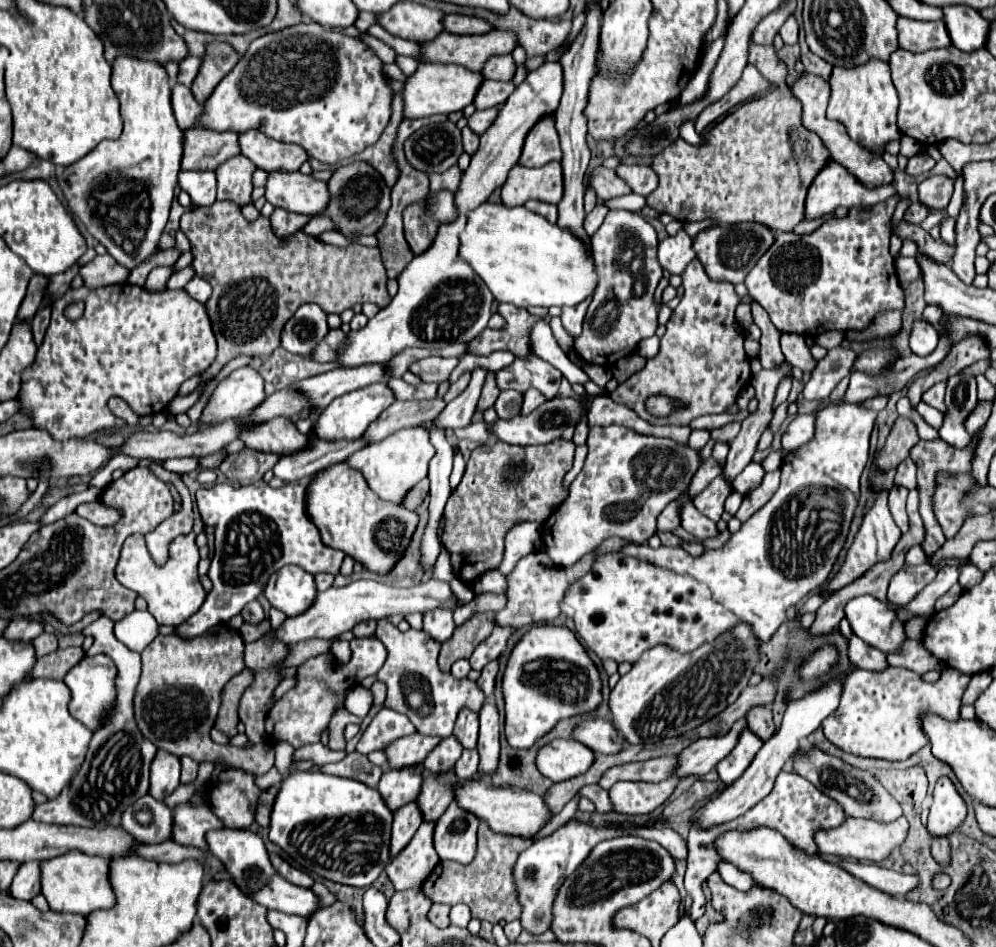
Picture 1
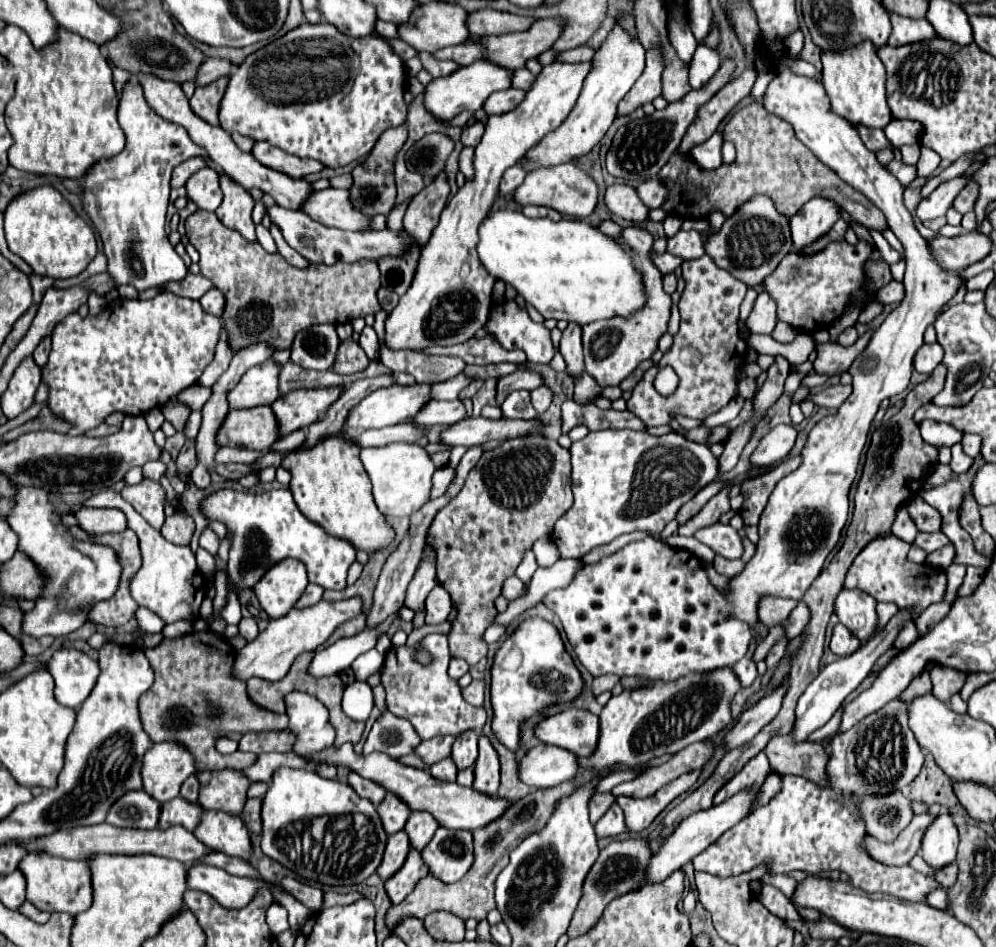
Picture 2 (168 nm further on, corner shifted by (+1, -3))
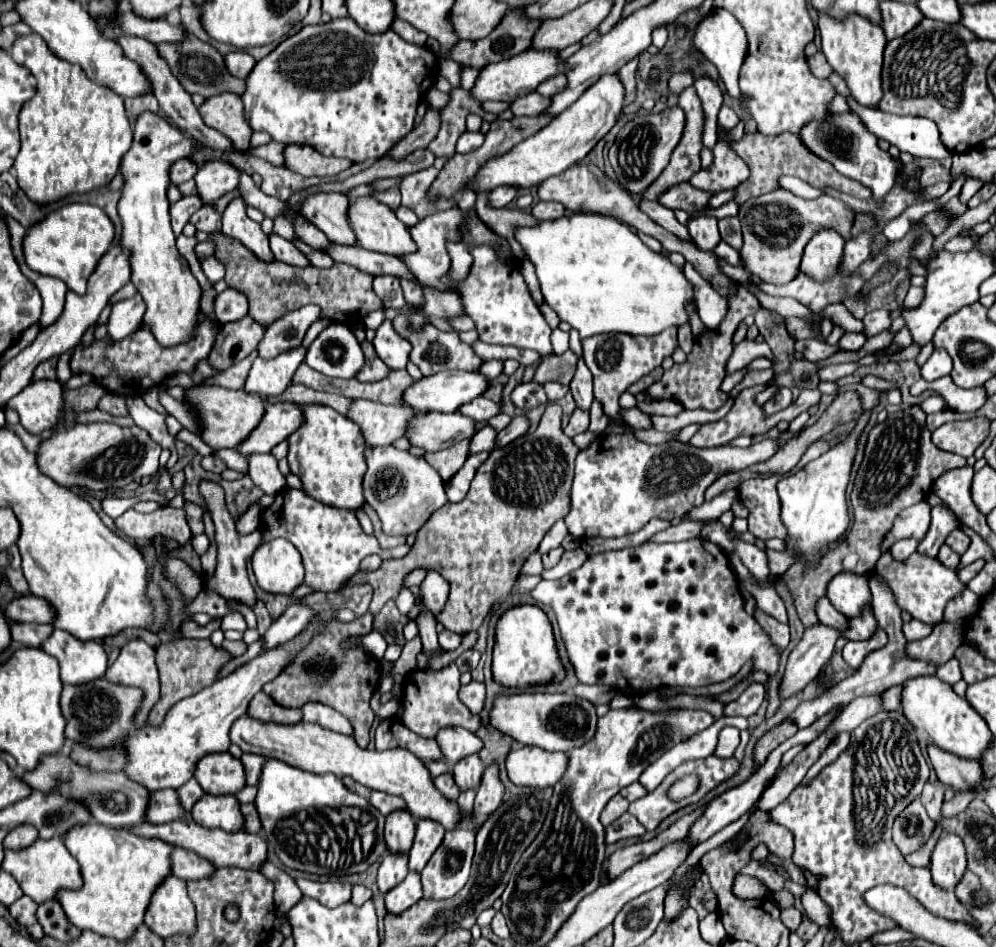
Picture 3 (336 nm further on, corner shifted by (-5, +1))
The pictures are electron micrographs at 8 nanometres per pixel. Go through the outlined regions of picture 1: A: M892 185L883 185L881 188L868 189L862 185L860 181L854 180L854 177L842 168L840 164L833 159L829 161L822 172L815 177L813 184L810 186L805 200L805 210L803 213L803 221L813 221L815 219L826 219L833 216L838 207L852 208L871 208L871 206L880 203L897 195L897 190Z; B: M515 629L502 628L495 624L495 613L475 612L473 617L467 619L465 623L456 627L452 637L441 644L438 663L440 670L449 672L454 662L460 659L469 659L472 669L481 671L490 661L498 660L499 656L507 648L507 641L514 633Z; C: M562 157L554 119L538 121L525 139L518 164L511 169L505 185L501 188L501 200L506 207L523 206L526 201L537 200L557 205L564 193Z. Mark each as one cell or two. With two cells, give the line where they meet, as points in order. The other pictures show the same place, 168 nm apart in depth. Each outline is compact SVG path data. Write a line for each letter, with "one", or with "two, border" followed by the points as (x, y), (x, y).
A: one
B: two, border (495, 624), (489, 635), (471, 653), (469, 659)
C: two, border (559, 160), (552, 160), (537, 167), (524, 167), (518, 164)

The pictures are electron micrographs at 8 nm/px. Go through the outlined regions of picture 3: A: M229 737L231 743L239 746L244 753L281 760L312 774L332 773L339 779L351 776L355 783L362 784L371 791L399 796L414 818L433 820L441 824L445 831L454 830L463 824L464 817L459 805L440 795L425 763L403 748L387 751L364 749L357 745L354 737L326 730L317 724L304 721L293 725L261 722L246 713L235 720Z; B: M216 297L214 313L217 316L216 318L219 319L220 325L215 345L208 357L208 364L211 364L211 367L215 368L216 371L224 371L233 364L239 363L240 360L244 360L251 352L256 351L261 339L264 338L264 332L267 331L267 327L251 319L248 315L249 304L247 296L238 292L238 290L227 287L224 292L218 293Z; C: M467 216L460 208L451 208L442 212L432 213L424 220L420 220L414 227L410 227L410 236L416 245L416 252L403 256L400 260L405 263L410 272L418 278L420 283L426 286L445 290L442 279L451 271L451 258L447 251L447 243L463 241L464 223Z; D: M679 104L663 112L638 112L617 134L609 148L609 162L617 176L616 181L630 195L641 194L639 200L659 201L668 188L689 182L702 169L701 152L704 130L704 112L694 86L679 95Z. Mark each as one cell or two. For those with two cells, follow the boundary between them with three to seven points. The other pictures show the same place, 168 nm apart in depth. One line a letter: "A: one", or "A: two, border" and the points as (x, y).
A: one
B: two, border (248, 315), (234, 321), (220, 325)
C: one
D: two, border (678, 104), (684, 113), (684, 127), (679, 142), (671, 152), (664, 169), (643, 192)

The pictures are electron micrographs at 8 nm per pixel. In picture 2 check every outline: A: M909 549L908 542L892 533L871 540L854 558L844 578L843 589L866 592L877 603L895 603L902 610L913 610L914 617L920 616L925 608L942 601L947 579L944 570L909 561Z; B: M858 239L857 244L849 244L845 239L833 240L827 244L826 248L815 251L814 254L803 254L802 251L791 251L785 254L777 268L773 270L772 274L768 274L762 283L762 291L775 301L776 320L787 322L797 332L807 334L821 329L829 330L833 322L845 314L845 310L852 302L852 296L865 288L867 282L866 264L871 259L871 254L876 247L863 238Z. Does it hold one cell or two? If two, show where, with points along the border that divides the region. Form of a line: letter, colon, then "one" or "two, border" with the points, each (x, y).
A: one
B: one

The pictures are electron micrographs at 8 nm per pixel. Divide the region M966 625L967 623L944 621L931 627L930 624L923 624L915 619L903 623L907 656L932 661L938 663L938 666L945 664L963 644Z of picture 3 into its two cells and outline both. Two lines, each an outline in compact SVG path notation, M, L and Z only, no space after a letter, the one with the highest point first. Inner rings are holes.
M915 619L902 625L902 632L905 635L905 639L907 639L907 643L923 640L932 631L933 627L930 624L923 624L923 622L918 622Z
M946 621L935 625L931 634L923 640L906 644L907 656L932 661L938 663L938 666L945 664L963 644L966 625L967 623Z

